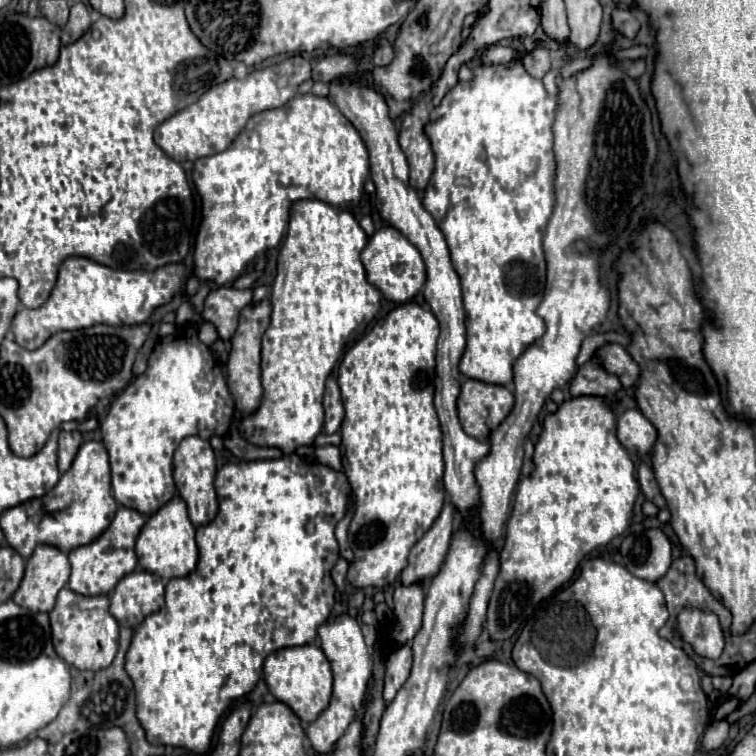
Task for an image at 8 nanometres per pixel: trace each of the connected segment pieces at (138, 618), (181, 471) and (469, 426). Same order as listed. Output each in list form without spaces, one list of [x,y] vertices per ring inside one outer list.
[[[134,570],[126,574],[110,598],[110,614],[120,626],[138,626],[146,616],[158,612],[164,606],[162,580],[146,570]]]
[[[188,436],[182,440],[174,452],[174,482],[180,492],[180,498],[188,506],[188,516],[194,526],[208,524],[218,512],[218,500],[214,490],[214,474],[216,474],[216,458],[208,440],[198,436]]]
[[[464,380],[458,396],[458,418],[464,432],[486,442],[488,434],[508,416],[514,396],[506,386]]]

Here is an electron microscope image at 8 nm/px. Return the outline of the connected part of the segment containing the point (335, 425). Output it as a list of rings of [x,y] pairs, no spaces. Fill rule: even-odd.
[[[330,376],[326,380],[326,392],[324,392],[324,412],[326,412],[326,422],[324,422],[324,432],[332,434],[340,430],[340,424],[344,420],[344,406],[340,398],[340,388],[336,384],[336,378]]]

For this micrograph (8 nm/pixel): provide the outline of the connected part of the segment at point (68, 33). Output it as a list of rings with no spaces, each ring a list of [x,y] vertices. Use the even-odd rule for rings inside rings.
[[[74,4],[70,8],[70,20],[62,28],[61,44],[68,45],[76,42],[90,28],[90,24],[92,24],[92,20],[90,20],[88,8],[84,4]]]

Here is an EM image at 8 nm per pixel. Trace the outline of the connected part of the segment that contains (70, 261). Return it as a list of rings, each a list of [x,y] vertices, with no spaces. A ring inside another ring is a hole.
[[[70,256],[62,262],[58,282],[44,306],[36,310],[20,310],[12,320],[12,332],[16,342],[26,350],[40,348],[54,332],[80,330],[94,324],[142,324],[150,318],[156,306],[168,302],[180,288],[184,278],[184,266],[166,264],[162,272],[146,270],[112,270],[84,256]],[[164,272],[164,278],[158,274]]]

